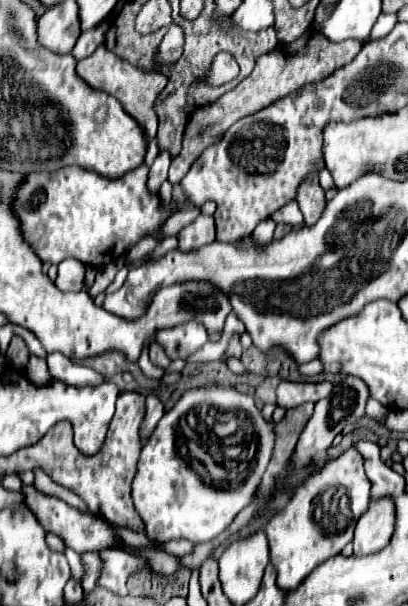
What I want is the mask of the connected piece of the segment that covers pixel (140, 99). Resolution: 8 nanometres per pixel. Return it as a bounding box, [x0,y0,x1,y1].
[77,45,167,141]

